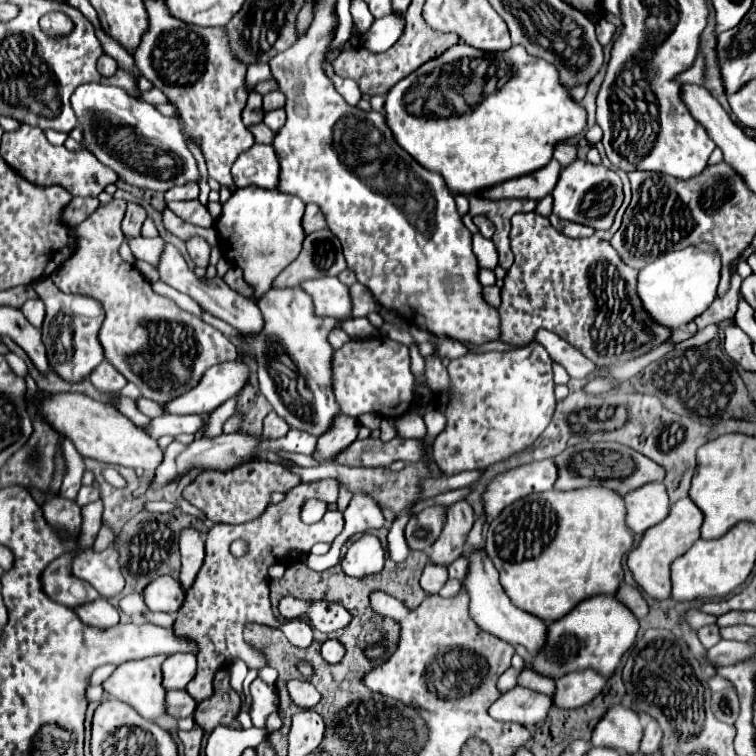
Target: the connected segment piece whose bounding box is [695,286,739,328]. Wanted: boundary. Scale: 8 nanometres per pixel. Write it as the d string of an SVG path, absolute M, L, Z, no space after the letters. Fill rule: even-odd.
M739 286L729 288L729 292L723 298L717 298L701 316L697 316L695 324L699 328L705 328L709 324L733 318L735 312L737 312L737 292L739 292Z

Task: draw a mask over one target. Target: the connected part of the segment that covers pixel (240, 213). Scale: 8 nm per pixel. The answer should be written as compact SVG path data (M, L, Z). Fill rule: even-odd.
M237 188L223 204L223 212L215 222L221 254L227 262L243 270L243 276L255 288L257 298L269 292L275 276L299 256L305 240L301 228L303 210L305 202L297 196L263 188Z

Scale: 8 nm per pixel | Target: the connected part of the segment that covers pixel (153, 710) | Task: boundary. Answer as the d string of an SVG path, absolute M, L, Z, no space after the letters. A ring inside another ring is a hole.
M149 656L143 660L133 660L133 662L125 662L119 664L117 670L103 682L103 690L107 696L117 698L121 702L131 704L133 710L137 710L143 718L147 720L155 720L157 716L165 714L163 710L163 700L165 700L165 690L161 686L161 664L167 656Z

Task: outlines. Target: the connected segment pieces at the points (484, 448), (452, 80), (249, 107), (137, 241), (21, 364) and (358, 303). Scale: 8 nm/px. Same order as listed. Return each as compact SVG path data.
M537 342L507 352L469 352L463 358L451 360L451 364L447 366L451 376L451 404L445 410L447 426L433 440L433 460L437 462L441 472L457 474L463 470L481 470L531 446L535 438L549 426L557 406L557 400L553 396L551 362L553 360L549 360L545 348L541 348L541 344Z
M459 42L389 90L385 96L385 120L395 142L423 168L441 174L451 194L471 196L543 168L551 160L557 142L563 142L585 128L587 114L559 84L557 68L531 56L523 46L511 46L509 52L481 52Z
M249 92L249 100L243 108L243 122L247 126L263 120L263 96L259 92Z
M127 238L131 252L135 258L149 262L153 268L157 268L157 260L161 258L161 248L165 248L163 238Z
M6 355L5 358L9 366L11 366L11 369L16 375L20 377L28 375L28 369L26 363L22 358L20 358L17 355Z
M359 282L353 284L351 296L353 296L352 318L367 316L373 310L379 310L379 304L375 302L373 294L363 284L359 284Z

